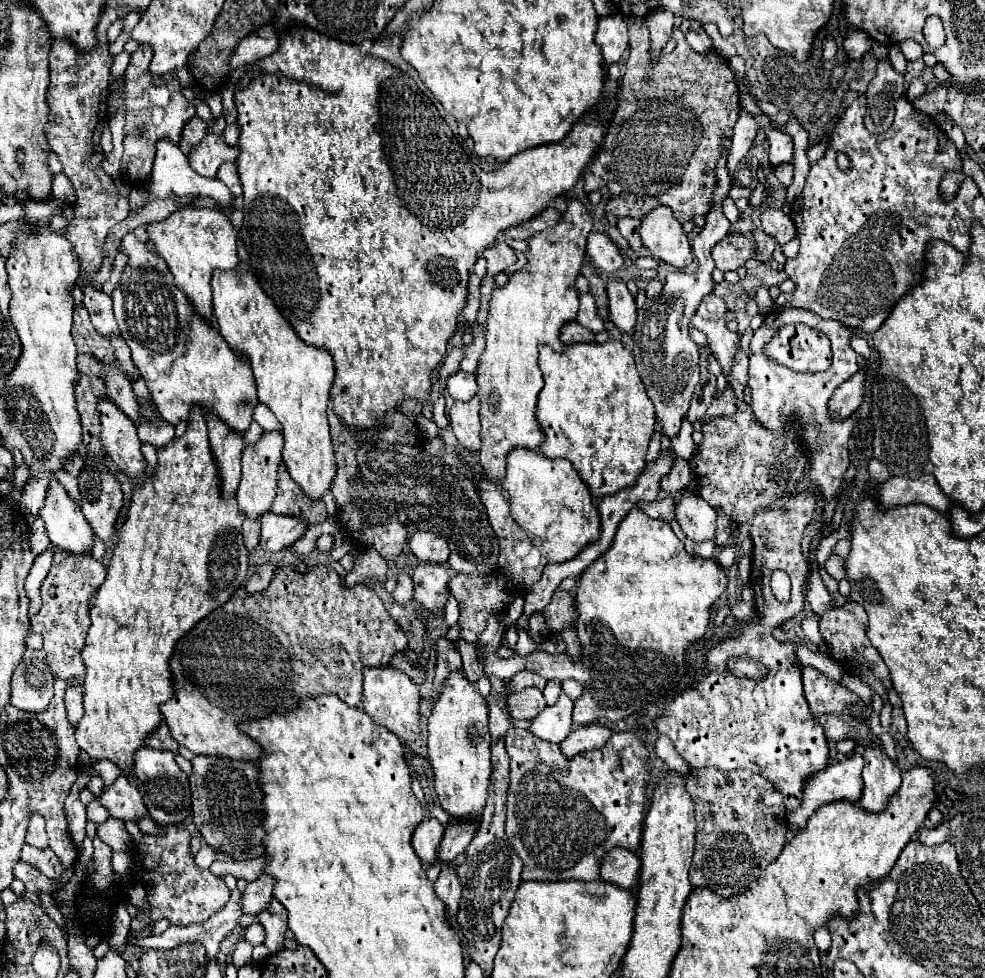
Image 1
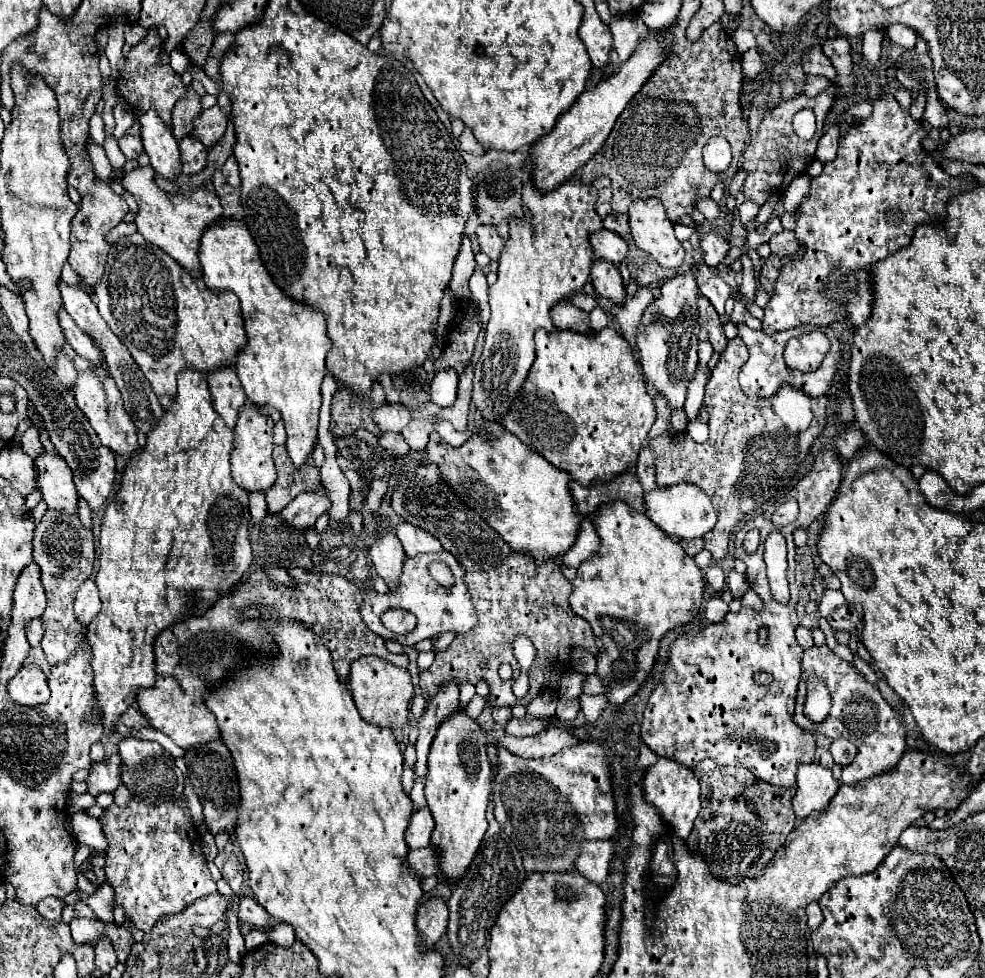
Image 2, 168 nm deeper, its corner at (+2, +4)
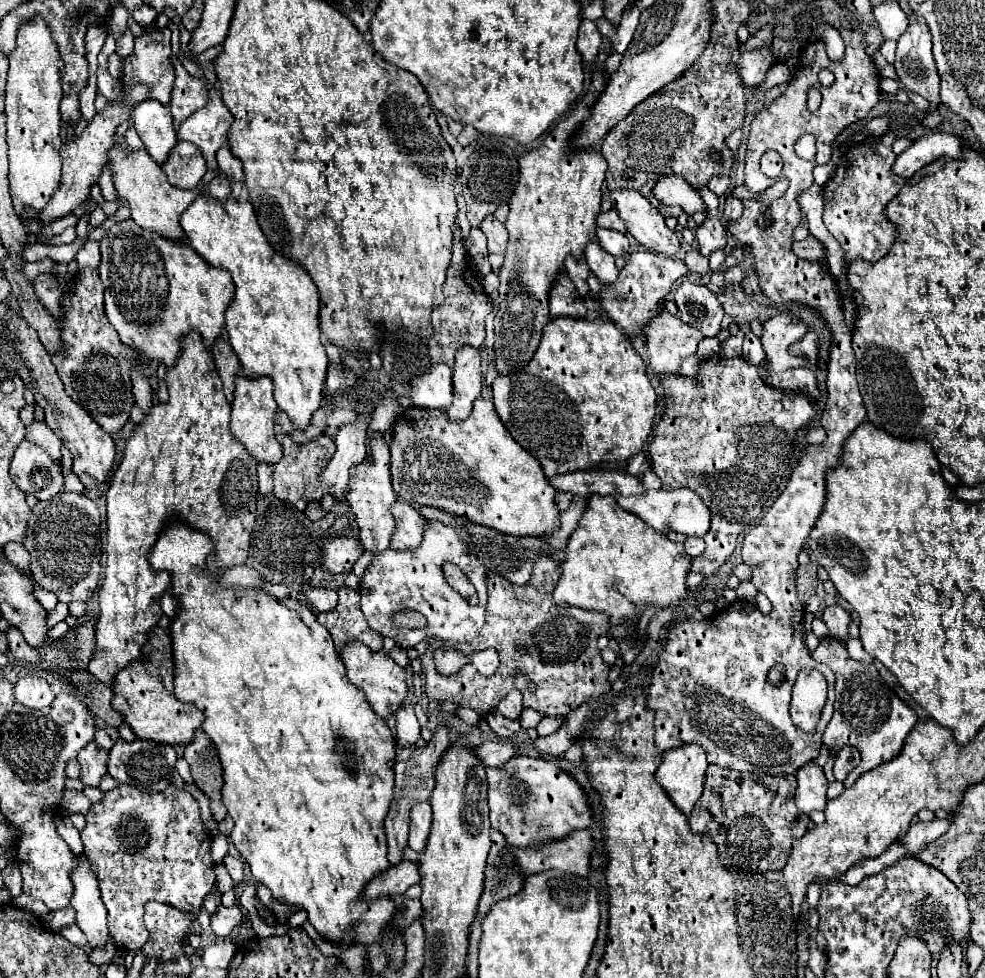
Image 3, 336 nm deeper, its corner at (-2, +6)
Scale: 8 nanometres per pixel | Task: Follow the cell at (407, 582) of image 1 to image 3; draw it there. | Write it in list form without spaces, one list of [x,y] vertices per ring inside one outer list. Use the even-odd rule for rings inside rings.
[[[375,433],[371,439],[371,455],[373,455],[373,463],[367,465],[363,461],[363,465],[355,467],[353,475],[353,483],[351,483],[351,491],[347,495],[347,501],[353,509],[355,521],[359,525],[359,539],[363,543],[363,549],[377,555],[385,549],[391,547],[391,535],[395,533],[395,519],[391,515],[391,505],[397,501],[397,495],[393,491],[391,485],[391,455],[389,455],[389,447],[383,443],[381,433]]]

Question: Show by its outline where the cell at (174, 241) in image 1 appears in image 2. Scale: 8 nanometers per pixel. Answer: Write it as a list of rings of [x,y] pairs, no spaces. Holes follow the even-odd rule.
[[[147,165],[147,167],[137,167],[133,171],[125,171],[119,179],[119,183],[123,185],[125,191],[129,191],[137,205],[137,217],[135,217],[135,225],[137,231],[153,245],[161,247],[165,253],[169,253],[181,267],[187,269],[187,273],[191,273],[191,277],[201,277],[201,265],[199,265],[199,239],[203,235],[203,229],[207,229],[213,221],[217,221],[223,213],[223,207],[219,203],[219,197],[215,195],[215,191],[203,187],[203,189],[189,189],[187,193],[165,193],[163,189],[157,187],[155,183],[155,171]]]

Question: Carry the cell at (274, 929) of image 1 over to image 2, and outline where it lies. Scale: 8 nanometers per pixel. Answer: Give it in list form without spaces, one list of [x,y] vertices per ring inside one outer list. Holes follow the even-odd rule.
[[[243,897],[239,901],[237,915],[239,915],[241,923],[249,923],[253,927],[263,927],[265,931],[269,929],[269,925],[267,925],[269,923],[269,913],[263,911],[263,907],[259,907],[253,897]]]

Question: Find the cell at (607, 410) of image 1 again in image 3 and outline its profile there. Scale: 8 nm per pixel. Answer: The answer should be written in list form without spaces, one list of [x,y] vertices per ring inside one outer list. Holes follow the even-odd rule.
[[[551,319],[551,323],[547,323],[547,327],[543,327],[543,337],[541,337],[539,349],[535,351],[535,357],[529,361],[529,365],[513,377],[511,375],[497,377],[491,385],[491,389],[493,389],[493,405],[495,405],[495,411],[501,417],[503,425],[507,427],[507,431],[513,435],[513,439],[523,449],[527,449],[531,455],[535,455],[539,459],[539,463],[543,465],[543,471],[545,471],[547,477],[573,473],[573,471],[589,471],[589,469],[599,467],[599,463],[605,463],[605,461],[607,463],[625,463],[633,455],[643,451],[643,445],[647,443],[647,439],[651,435],[651,427],[655,423],[657,395],[655,395],[655,389],[649,381],[647,365],[641,359],[641,355],[633,349],[627,333],[623,329],[619,329],[609,319],[595,319],[595,321],[587,321],[587,319]]]

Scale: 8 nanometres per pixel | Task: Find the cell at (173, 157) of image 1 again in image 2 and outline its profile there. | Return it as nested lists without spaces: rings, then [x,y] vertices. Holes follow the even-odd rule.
[[[149,109],[139,117],[139,127],[143,135],[143,149],[151,159],[151,167],[161,177],[177,177],[181,167],[181,153],[177,141],[167,125],[159,121],[159,115]]]

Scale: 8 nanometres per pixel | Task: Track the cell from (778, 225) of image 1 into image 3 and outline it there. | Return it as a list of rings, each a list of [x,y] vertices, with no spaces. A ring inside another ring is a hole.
[[[809,235],[805,241],[793,241],[791,249],[797,257],[805,257],[805,259],[811,259],[811,261],[821,259],[823,253],[825,253],[823,243],[819,239],[815,239],[813,235]]]

